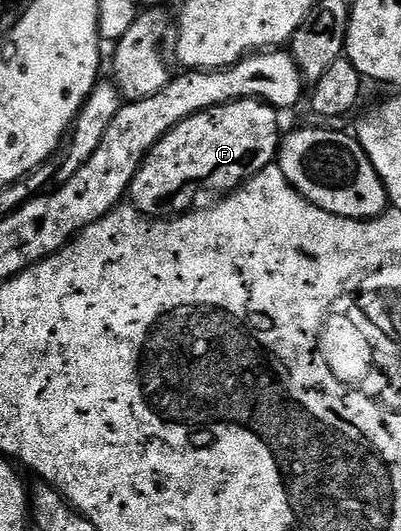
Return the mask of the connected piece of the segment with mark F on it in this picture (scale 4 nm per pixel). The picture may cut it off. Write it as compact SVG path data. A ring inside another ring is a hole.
M236 99L233 103L212 107L210 111L200 111L198 115L192 115L190 119L175 125L150 149L129 183L127 195L132 206L154 219L172 219L186 214L196 204L193 202L200 191L236 191L242 183L246 183L253 175L258 175L276 160L283 138L277 115L278 108L270 103L262 103L259 99Z

